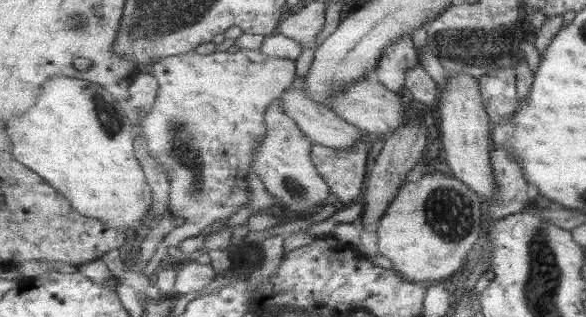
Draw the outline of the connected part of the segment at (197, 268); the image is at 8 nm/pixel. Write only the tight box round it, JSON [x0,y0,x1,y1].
[175,259,217,295]

